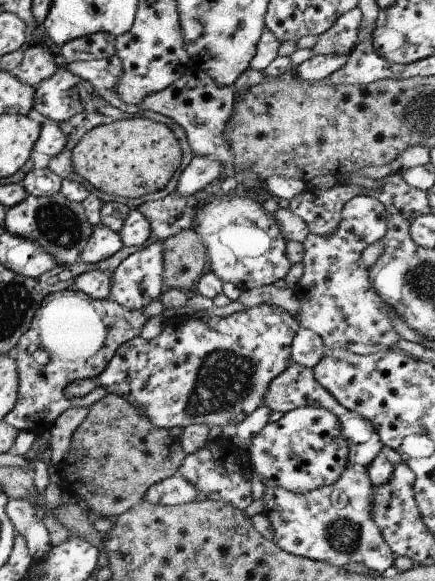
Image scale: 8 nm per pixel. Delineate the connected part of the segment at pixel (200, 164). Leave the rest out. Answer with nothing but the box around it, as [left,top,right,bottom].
[174,155,222,197]

